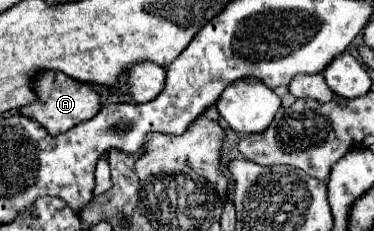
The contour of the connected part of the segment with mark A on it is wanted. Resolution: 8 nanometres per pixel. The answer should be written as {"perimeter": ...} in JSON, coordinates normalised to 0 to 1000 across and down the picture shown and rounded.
{"perimeter":[[[107,303],[91,338],[91,398],[102,407],[102,424],[86,450],[59,459],[53,494],[107,528],[134,589],[155,589],[187,554],[198,554],[203,537],[251,511],[267,476],[267,416],[241,372],[214,364],[166,312]]]}

